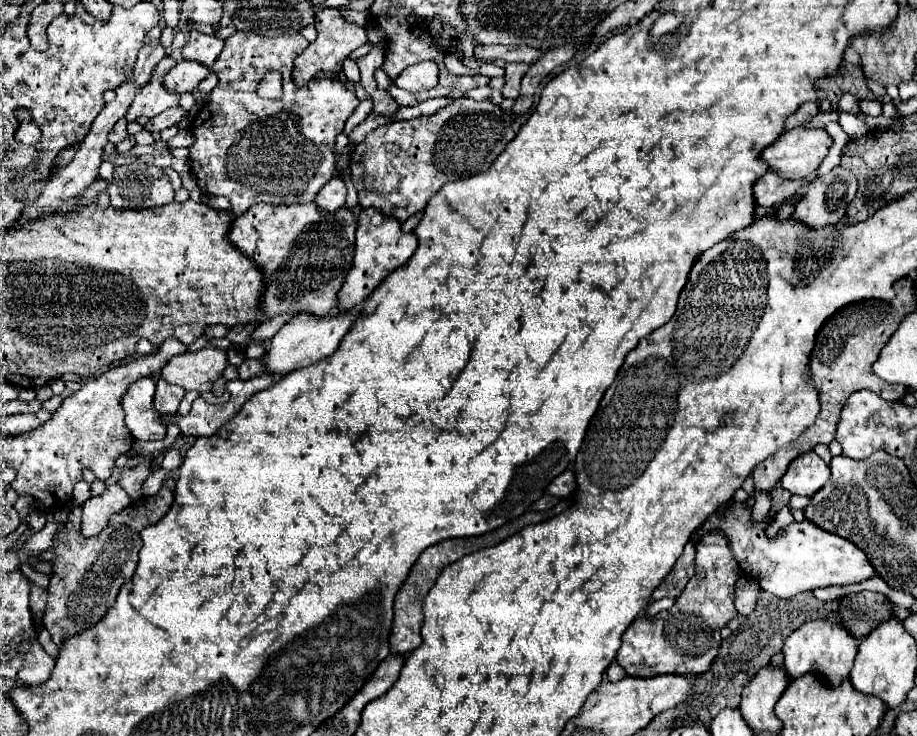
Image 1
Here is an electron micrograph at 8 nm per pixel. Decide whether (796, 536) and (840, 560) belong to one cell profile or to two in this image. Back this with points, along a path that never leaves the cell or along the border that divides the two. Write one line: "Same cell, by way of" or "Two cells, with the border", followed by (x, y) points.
Same cell, by way of (819, 546)

